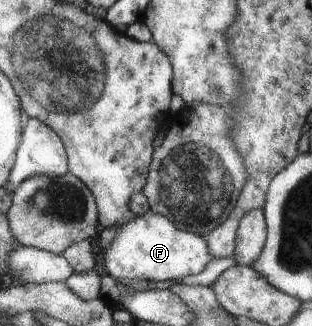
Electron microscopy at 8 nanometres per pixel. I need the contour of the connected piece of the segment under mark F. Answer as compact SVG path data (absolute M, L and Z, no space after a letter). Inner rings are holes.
M151 211L137 215L137 220L129 220L127 226L123 224L118 228L111 244L103 251L108 274L119 281L183 280L199 276L213 258L207 236L187 232L177 227L169 217Z

